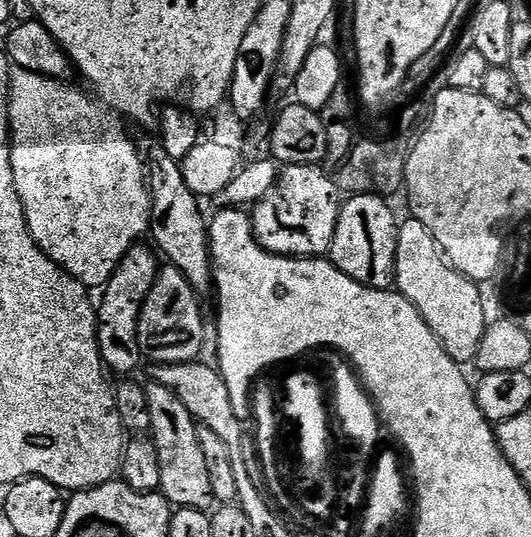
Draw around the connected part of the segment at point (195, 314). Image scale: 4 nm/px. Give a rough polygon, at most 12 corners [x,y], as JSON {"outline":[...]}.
{"outline":[[164,266],[138,318],[140,351],[159,364],[199,361],[200,299]]}

